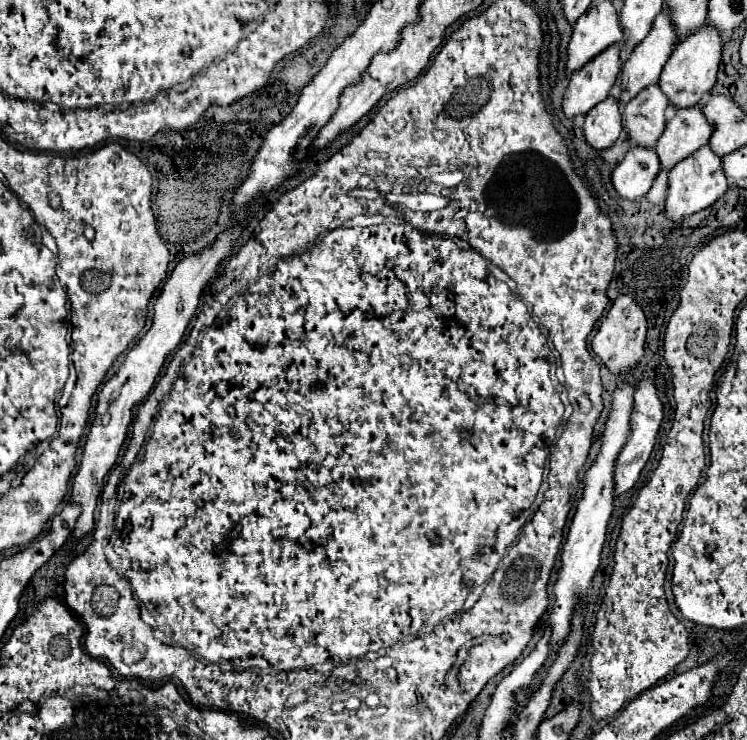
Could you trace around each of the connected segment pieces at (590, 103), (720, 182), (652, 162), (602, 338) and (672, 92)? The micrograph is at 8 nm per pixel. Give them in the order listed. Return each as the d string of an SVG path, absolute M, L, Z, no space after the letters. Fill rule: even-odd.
M613 44L571 74L563 100L565 116L575 118L577 114L587 114L609 96L609 90L621 72L619 54L619 44Z
M705 144L695 154L687 156L685 160L681 160L679 164L675 164L669 170L669 190L667 190L665 214L667 214L667 218L679 222L681 218L691 216L691 214L711 206L713 202L717 202L725 194L725 190L727 190L727 178L723 172L721 156L715 156L715 152L711 152L711 146Z
M631 146L625 158L615 166L611 180L621 196L627 200L639 200L649 192L659 170L661 164L653 148Z
M619 296L613 302L611 310L603 316L603 320L601 320L599 328L597 328L597 334L595 334L593 342L591 342L591 348L613 374L627 376L627 374L631 374L633 366L643 356L645 332L647 332L647 318L645 318L641 306L629 296Z
M705 24L703 28L699 28L699 32L691 32L691 36L687 36L687 40L681 40L675 46L671 58L667 60L667 64L661 72L661 80L659 80L659 86L667 94L671 104L675 104L679 108L695 106L713 88L713 84L717 80L717 70L721 64L723 44L725 44L723 36L719 36L719 32L715 32L715 28L707 28L707 24Z

